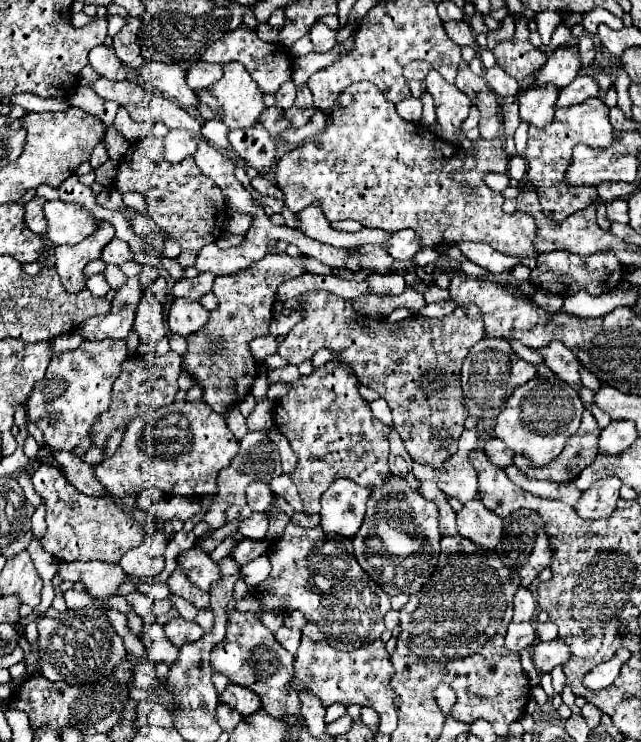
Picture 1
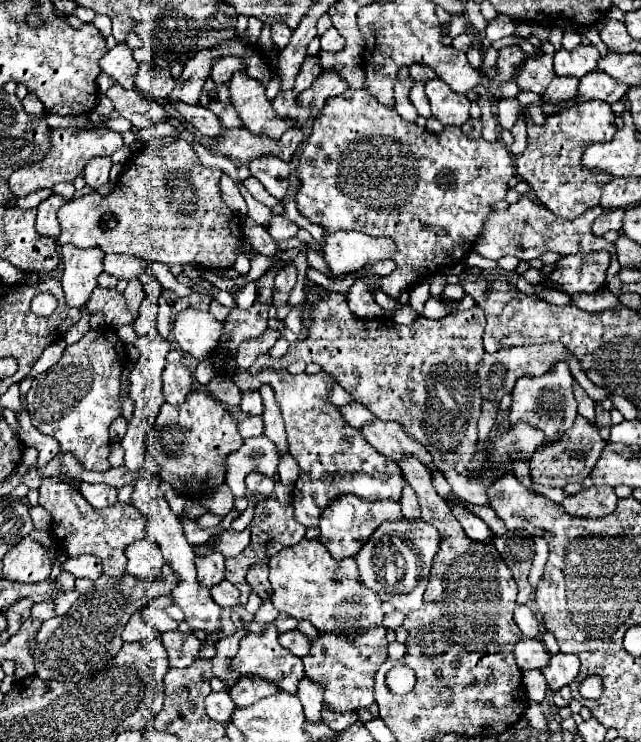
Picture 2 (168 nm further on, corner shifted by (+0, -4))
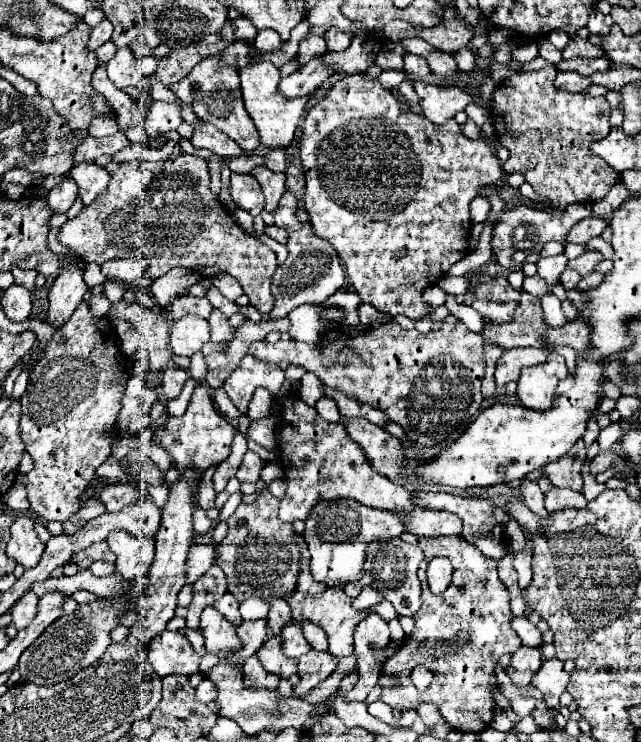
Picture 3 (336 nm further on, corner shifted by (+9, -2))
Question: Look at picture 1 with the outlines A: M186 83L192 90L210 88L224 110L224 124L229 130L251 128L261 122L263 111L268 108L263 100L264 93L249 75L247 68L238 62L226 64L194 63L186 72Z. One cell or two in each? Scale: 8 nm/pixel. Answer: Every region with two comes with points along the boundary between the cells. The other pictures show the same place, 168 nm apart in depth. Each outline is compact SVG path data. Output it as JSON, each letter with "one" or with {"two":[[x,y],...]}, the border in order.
{"A":{"two":[[223,64],[222,75],[209,87]]}}

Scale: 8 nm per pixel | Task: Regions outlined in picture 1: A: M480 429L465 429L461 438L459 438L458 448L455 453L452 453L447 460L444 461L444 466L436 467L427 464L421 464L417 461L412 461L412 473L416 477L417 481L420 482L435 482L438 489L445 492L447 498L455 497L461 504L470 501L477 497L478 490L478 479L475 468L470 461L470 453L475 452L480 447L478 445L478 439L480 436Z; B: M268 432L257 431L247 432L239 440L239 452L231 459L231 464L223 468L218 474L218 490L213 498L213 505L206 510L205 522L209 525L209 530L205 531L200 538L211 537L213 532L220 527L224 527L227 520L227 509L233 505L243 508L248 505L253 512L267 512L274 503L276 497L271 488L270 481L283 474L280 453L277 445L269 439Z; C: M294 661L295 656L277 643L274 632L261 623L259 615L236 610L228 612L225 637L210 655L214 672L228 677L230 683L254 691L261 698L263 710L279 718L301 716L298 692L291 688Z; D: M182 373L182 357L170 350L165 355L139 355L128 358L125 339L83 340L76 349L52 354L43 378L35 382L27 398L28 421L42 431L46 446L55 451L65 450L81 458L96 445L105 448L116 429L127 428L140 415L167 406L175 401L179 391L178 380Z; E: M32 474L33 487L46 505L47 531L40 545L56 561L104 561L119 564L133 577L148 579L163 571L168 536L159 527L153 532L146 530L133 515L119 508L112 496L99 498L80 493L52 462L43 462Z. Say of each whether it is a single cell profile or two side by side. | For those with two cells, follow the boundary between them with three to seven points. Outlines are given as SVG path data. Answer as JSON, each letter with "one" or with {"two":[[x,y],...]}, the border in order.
{"A":"one","B":{"two":[[268,484],[261,480],[253,481],[245,489],[246,504]]},"C":"one","D":{"two":[[127,357],[121,364],[120,373],[113,381],[110,405],[91,430],[94,443]]},"E":{"two":[[149,531],[138,544],[129,549],[120,558],[118,563]]}}

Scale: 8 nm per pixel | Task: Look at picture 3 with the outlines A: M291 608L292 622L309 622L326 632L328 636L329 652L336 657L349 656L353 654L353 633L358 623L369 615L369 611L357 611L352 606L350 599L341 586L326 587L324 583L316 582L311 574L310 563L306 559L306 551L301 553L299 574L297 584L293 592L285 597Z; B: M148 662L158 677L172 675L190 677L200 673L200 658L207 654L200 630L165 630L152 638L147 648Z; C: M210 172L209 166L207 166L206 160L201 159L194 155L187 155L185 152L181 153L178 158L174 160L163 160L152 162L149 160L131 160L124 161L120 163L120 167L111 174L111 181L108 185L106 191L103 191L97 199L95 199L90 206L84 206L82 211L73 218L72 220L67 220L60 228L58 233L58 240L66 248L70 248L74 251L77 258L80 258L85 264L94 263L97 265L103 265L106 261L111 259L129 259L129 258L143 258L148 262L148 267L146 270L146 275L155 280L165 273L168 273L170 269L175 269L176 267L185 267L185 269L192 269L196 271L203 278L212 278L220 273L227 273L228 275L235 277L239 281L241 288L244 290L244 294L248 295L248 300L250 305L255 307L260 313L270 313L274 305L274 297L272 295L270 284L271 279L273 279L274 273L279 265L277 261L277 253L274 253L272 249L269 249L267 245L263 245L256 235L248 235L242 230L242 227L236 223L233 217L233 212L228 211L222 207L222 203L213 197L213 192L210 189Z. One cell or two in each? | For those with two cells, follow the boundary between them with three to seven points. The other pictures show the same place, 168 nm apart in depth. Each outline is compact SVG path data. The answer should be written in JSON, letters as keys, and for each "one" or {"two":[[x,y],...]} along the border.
{"A":"one","B":{"two":[[183,631],[193,650],[200,657]]},"C":"one"}

